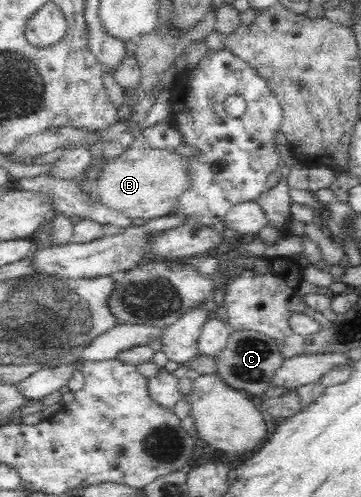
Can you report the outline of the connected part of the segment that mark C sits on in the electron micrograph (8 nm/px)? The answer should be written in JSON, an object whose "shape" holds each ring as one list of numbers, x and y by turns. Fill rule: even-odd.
{"shape":[[233,330,224,349,210,356,214,357,214,363,216,363,216,377,228,384,230,388,248,391,257,398,269,389,269,378,285,359,280,355,276,340,256,330]]}

